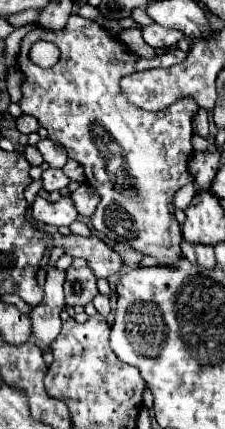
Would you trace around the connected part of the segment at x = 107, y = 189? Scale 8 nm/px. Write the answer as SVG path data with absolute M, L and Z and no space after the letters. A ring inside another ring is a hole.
M99 26L91 38L85 38L81 30L71 28L63 28L59 32L47 32L39 28L31 30L21 40L21 52L17 56L19 68L25 74L21 108L23 114L31 114L39 120L39 124L49 132L51 140L63 144L69 158L77 160L83 166L87 184L101 196L101 202L91 216L93 228L111 240L129 244L133 250L145 256L153 256L157 260L157 266L177 266L177 262L183 258L183 236L181 226L175 220L173 196L181 186L193 182L187 170L187 160L193 152L193 116L199 106L195 104L195 100L181 100L161 112L145 112L135 104L129 104L119 88L119 80L135 72L137 60L137 54L129 52L123 42L119 42ZM37 40L51 42L61 52L59 62L49 70L33 64L29 58L29 50Z

